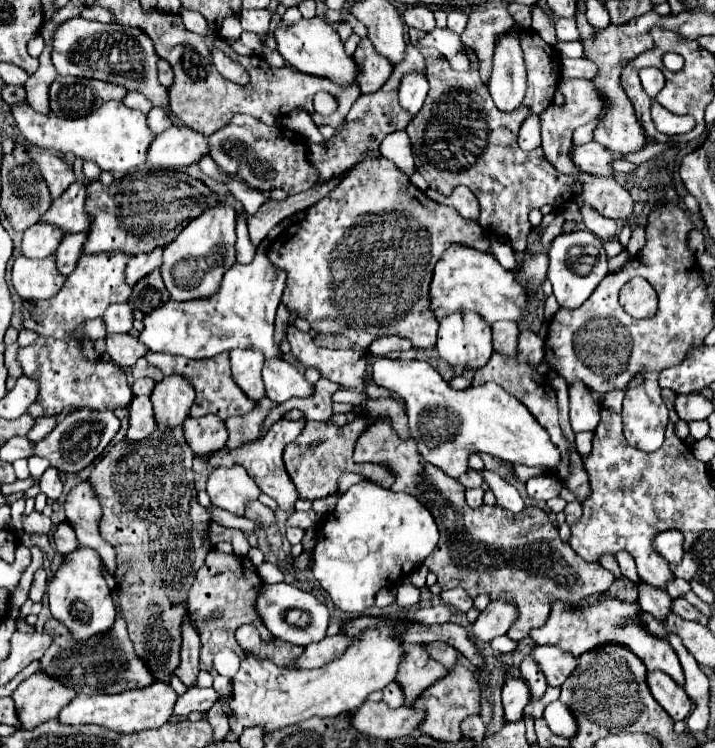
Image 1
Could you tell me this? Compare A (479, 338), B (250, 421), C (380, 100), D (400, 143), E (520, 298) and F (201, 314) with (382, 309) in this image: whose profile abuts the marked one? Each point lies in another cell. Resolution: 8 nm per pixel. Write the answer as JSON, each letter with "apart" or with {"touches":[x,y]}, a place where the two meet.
{"A":{"touches":[437,333]},"B":"apart","C":{"touches":[362,160]},"D":{"touches":[396,165]},"E":{"touches":[436,264]},"F":{"touches":[278,268]}}

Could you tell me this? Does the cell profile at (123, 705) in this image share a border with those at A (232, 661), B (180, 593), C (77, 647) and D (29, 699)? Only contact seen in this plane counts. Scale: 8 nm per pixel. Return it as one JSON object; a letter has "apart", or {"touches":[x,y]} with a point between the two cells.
{"A":"apart","B":{"touches":[163,681]},"C":{"touches":[117,692]},"D":{"touches":[64,705]}}

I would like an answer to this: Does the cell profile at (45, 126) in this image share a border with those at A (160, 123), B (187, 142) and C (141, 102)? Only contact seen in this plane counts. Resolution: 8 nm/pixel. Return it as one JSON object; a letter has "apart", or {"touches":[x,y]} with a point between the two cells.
{"A":{"touches":[148,125]},"B":{"touches":[149,148]},"C":{"touches":[133,108]}}

